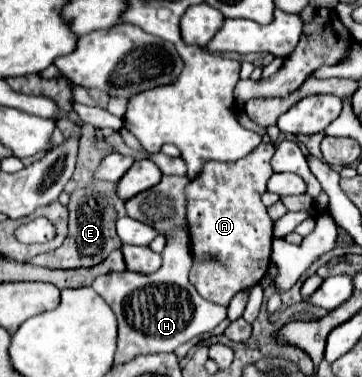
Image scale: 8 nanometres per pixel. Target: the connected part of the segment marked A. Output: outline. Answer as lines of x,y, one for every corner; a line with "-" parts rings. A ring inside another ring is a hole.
260,143
248,157
238,161
210,161
186,187
190,245
196,257
190,269
190,283
204,299
216,305
228,307
238,291
258,285
268,271
274,223
260,197
266,191
266,181
274,173
270,167
272,155
274,143
-
208,253
216,257
216,263
208,263

